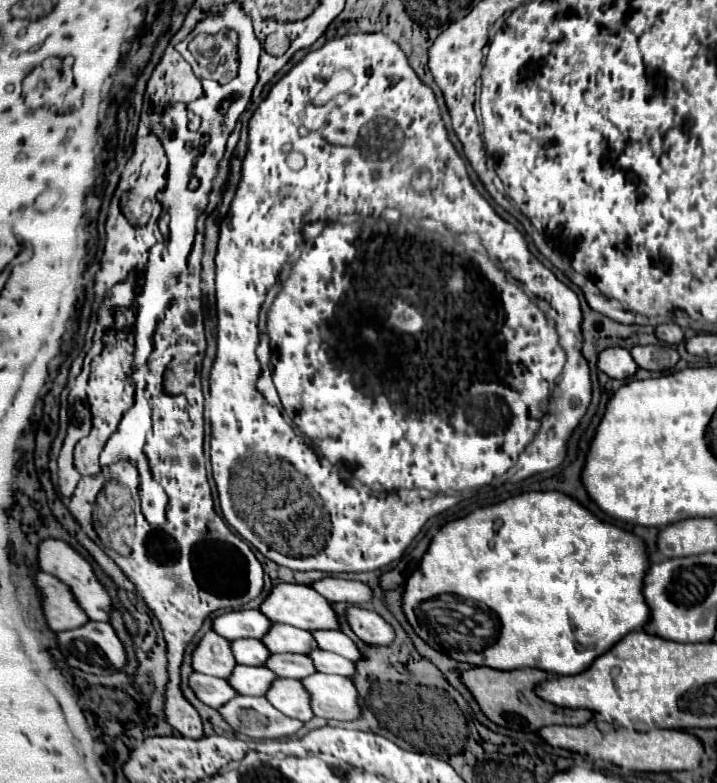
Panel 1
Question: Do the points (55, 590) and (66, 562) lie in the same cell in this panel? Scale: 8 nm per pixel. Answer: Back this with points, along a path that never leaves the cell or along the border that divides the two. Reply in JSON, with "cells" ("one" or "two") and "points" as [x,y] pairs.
{"cells":"two","points":[[40,570],[56,575],[63,583],[68,584],[76,595],[81,609],[87,612],[90,620]]}

